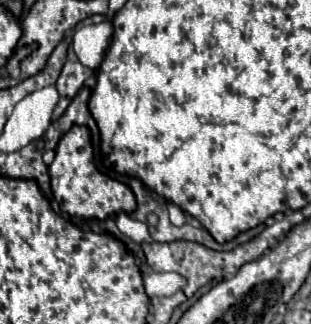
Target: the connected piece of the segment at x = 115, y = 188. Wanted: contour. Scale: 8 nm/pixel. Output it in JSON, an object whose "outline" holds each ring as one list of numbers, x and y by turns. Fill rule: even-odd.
{"outline":[[74,125,60,139,56,147,56,157,48,169,50,169,50,183,52,183,54,199,60,203,60,211,66,211,70,217,104,221,104,219,116,217,118,213,130,215,136,211,136,199,130,187,98,173,98,169,94,167,90,133,86,127]]}

